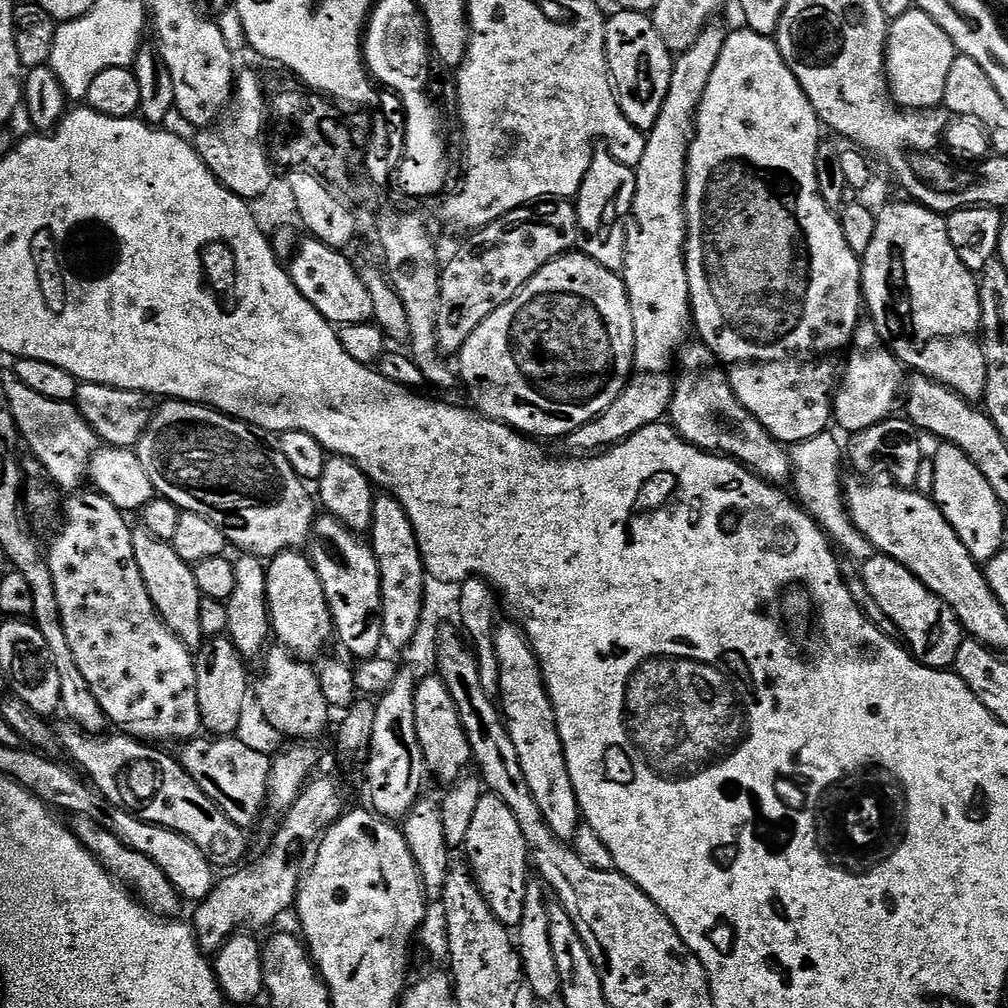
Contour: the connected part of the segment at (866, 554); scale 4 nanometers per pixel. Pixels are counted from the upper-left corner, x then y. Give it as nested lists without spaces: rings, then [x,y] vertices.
[[[833,431],[823,432],[820,435],[815,435],[812,439],[807,439],[806,442],[791,445],[789,447],[789,456],[791,458],[792,470],[792,487],[794,486],[795,495],[801,504],[801,507],[806,509],[813,520],[824,529],[825,535],[839,548],[839,546],[858,564],[863,564],[875,555],[875,548],[869,542],[864,534],[852,524],[852,520],[848,517],[846,505],[843,497],[842,475],[840,476],[840,460],[841,464],[844,458],[844,450],[842,444],[839,444],[837,438],[833,435]]]

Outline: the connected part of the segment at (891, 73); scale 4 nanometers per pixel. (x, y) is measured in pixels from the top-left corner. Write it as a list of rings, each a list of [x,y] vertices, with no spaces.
[[[913,10],[891,21],[888,49],[884,51],[884,71],[892,99],[901,108],[917,110],[932,110],[943,105],[946,77],[950,74],[950,66],[954,66],[956,55],[956,47],[946,30],[925,12]]]

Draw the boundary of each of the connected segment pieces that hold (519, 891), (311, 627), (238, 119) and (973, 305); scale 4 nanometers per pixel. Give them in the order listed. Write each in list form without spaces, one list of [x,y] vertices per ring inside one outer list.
[[[486,794],[478,802],[470,830],[466,830],[462,852],[468,855],[467,867],[475,876],[476,885],[482,890],[493,914],[505,926],[519,926],[530,879],[530,861],[526,838],[522,838],[518,821],[514,814],[510,814],[510,806],[506,806],[502,798]]]
[[[289,550],[271,557],[267,561],[266,571],[268,617],[272,619],[275,639],[295,658],[305,662],[317,661],[323,655],[324,643],[333,639],[334,629],[316,567],[303,551]]]
[[[241,69],[233,85],[232,103],[215,124],[197,131],[192,145],[207,168],[217,176],[222,176],[224,187],[238,197],[249,202],[261,197],[276,179],[267,147],[261,142],[264,116],[268,114],[268,104],[262,84],[256,73]]]
[[[915,202],[908,204],[888,204],[884,209],[876,212],[876,229],[874,238],[870,242],[870,250],[866,250],[862,257],[862,275],[860,286],[862,289],[862,300],[866,305],[866,312],[870,315],[870,322],[878,330],[878,334],[884,339],[888,349],[896,355],[905,369],[921,376],[928,376],[931,380],[937,380],[942,386],[953,388],[964,400],[973,402],[983,401],[986,390],[986,358],[984,357],[984,345],[982,343],[982,329],[980,319],[982,318],[982,306],[980,305],[980,285],[977,277],[966,266],[962,266],[962,258],[950,246],[950,234],[946,230],[946,219],[941,213],[932,212],[929,208]]]

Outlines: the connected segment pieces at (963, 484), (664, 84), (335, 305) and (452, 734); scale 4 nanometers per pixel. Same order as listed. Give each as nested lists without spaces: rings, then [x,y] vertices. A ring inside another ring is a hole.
[[[944,442],[931,457],[934,464],[934,484],[931,497],[942,510],[946,522],[954,526],[958,538],[962,538],[962,546],[970,550],[977,562],[987,562],[994,554],[1005,547],[1004,544],[1004,512],[998,494],[994,494],[994,486],[982,478],[982,470],[958,450],[958,446]]]
[[[627,10],[613,11],[613,16],[607,17],[604,25],[604,55],[608,62],[608,78],[612,82],[612,93],[616,96],[618,106],[622,110],[622,114],[626,114],[626,118],[640,132],[647,134],[654,126],[654,122],[658,122],[658,114],[662,110],[662,102],[666,102],[666,90],[670,90],[670,74],[672,73],[672,65],[674,63],[674,54],[666,46],[666,42],[662,42],[662,34],[658,34],[658,30],[654,26],[651,15],[647,12],[629,12]]]
[[[301,239],[290,257],[292,281],[302,298],[306,298],[306,302],[310,302],[310,306],[333,326],[369,323],[373,319],[374,302],[370,302],[370,294],[360,280],[357,265],[352,265],[344,255],[341,249],[326,246],[321,240]]]
[[[431,674],[414,688],[414,726],[418,730],[418,742],[422,746],[424,767],[440,780],[451,782],[465,775],[469,767],[472,751],[466,738],[466,730],[462,730],[462,722],[458,718],[458,706],[454,706],[454,698],[446,690],[439,675]]]

